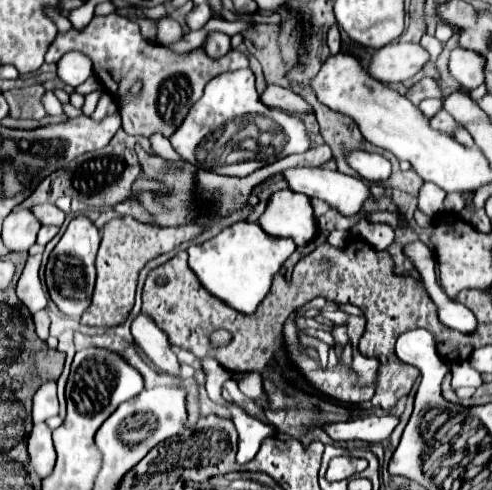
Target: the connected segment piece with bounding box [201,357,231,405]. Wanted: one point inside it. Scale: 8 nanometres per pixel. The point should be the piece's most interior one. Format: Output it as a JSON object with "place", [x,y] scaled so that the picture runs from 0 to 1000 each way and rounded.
{"place":[437,763]}

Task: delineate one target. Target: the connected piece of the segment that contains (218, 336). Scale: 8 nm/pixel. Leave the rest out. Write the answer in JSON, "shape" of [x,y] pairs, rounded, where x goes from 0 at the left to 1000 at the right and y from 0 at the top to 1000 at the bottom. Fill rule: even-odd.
{"shape":[[[437,671],[429,680],[429,704],[433,708],[457,708],[470,700],[470,680],[457,676],[457,671]]]}

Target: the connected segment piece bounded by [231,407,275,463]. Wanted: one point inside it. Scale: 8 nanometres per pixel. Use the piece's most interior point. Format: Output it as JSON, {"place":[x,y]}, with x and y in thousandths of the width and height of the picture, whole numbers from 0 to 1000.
{"place":[510,880]}

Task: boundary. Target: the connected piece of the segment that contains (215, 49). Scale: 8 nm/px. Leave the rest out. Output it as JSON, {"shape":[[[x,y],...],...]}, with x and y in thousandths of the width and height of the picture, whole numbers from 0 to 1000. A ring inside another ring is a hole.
{"shape":[[[425,67],[421,84],[417,84],[417,108],[429,120],[445,120],[449,112],[457,112],[470,100],[470,76],[457,67]]]}

